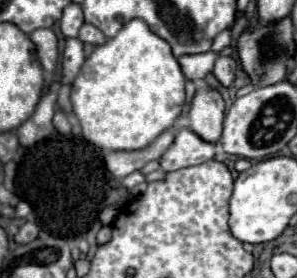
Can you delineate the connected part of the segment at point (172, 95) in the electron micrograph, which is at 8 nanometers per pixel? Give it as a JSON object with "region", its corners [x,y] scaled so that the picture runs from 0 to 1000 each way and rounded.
{"region":[[[441,68],[380,140],[327,162],[313,191],[286,212],[266,270],[239,320],[246,406],[259,414],[279,493],[320,529],[387,543],[387,536],[481,536],[535,478],[569,464],[623,378],[623,270],[603,219],[582,205],[576,169],[556,140],[522,126],[481,68]]]}

